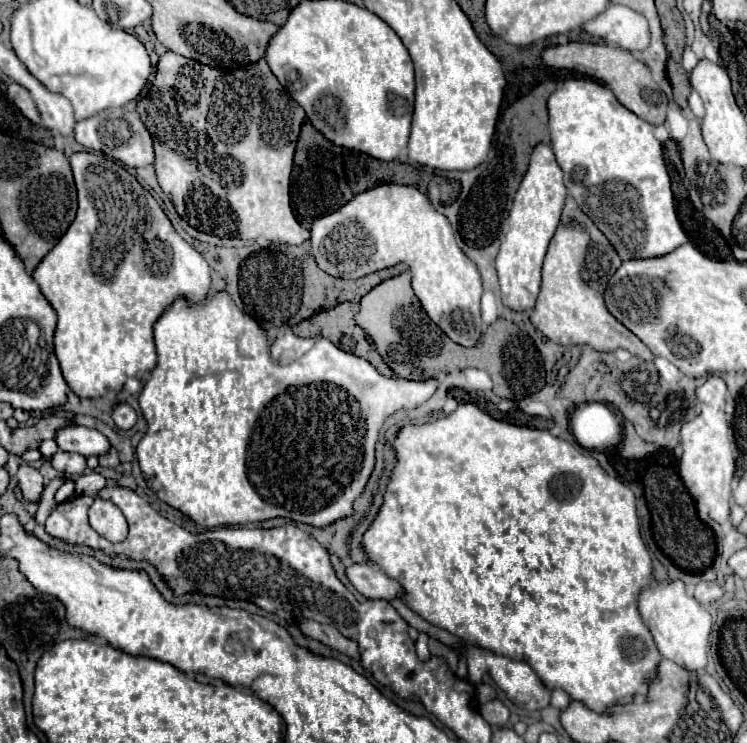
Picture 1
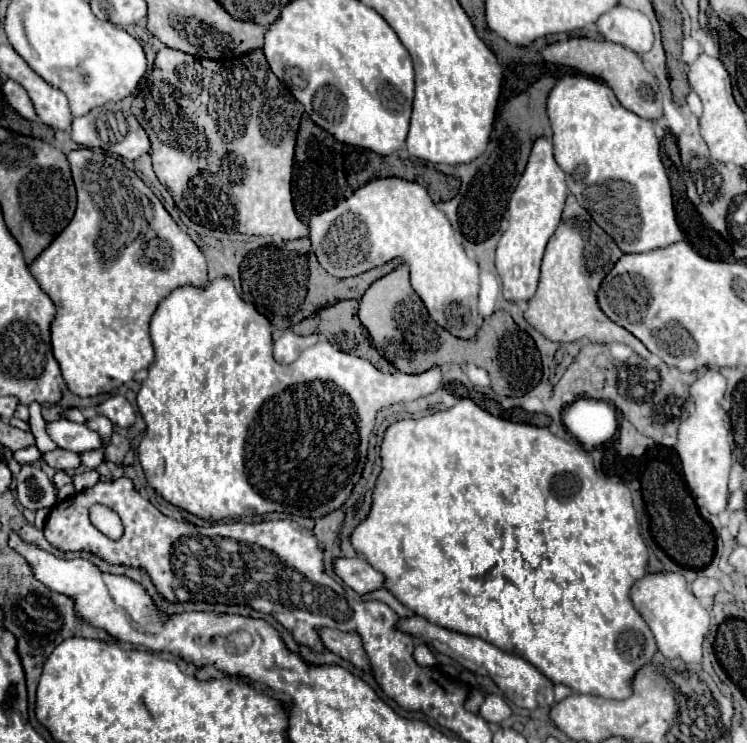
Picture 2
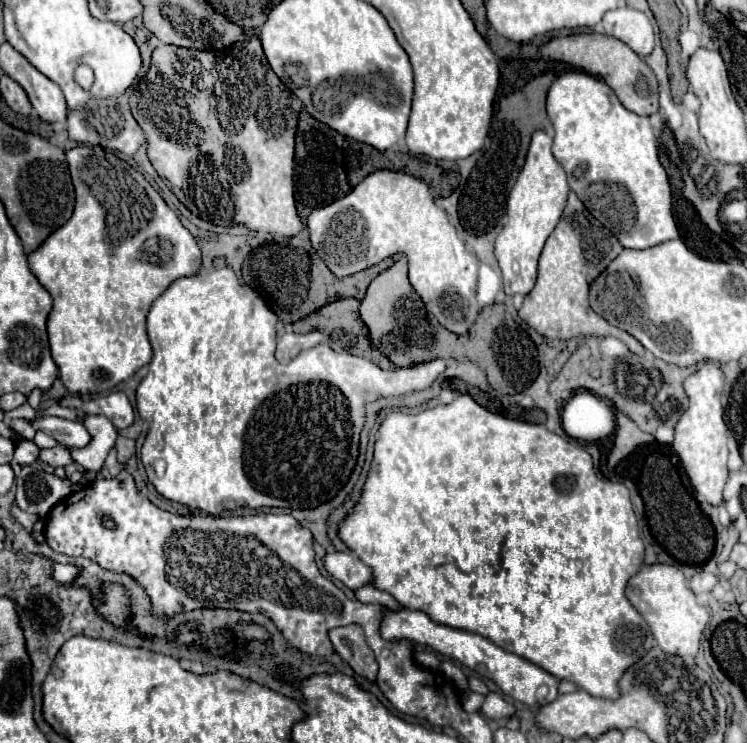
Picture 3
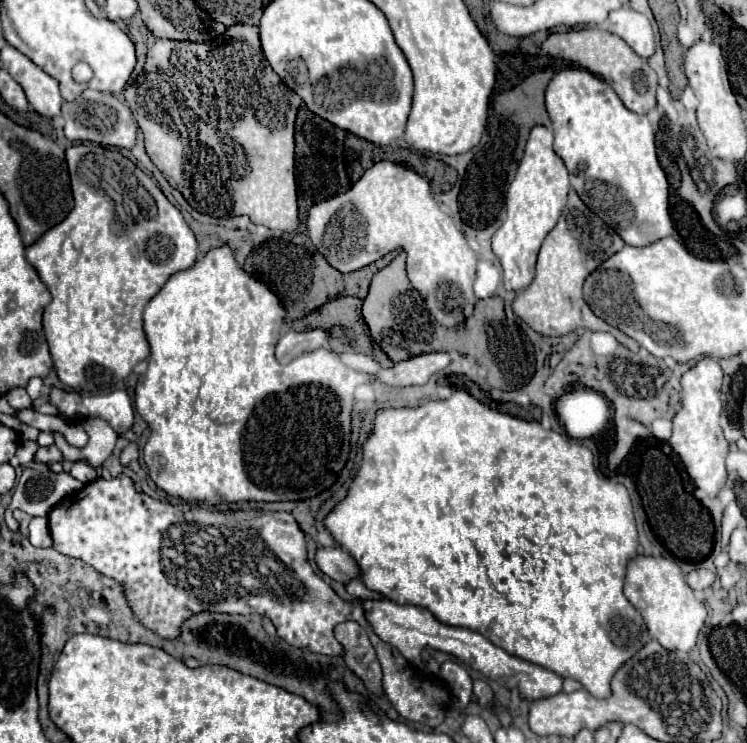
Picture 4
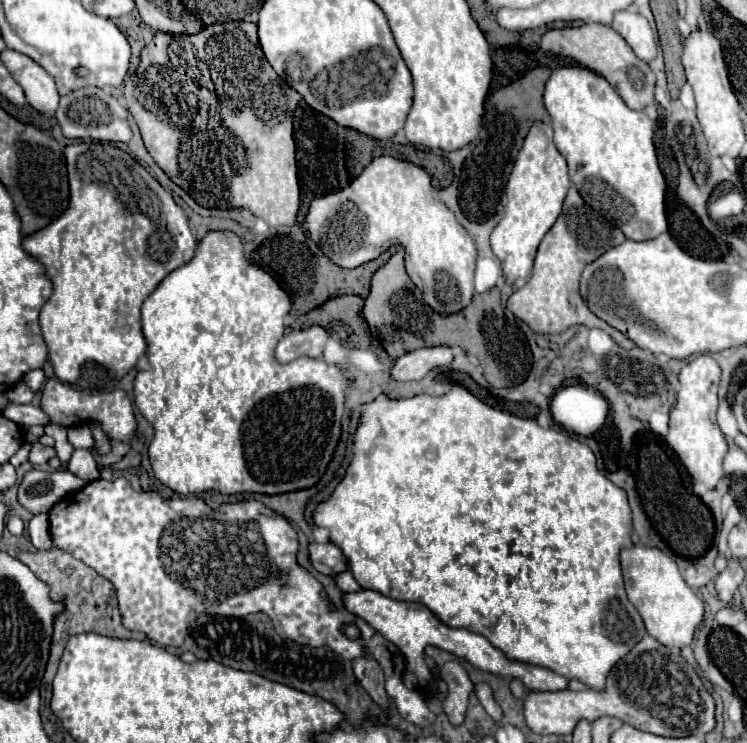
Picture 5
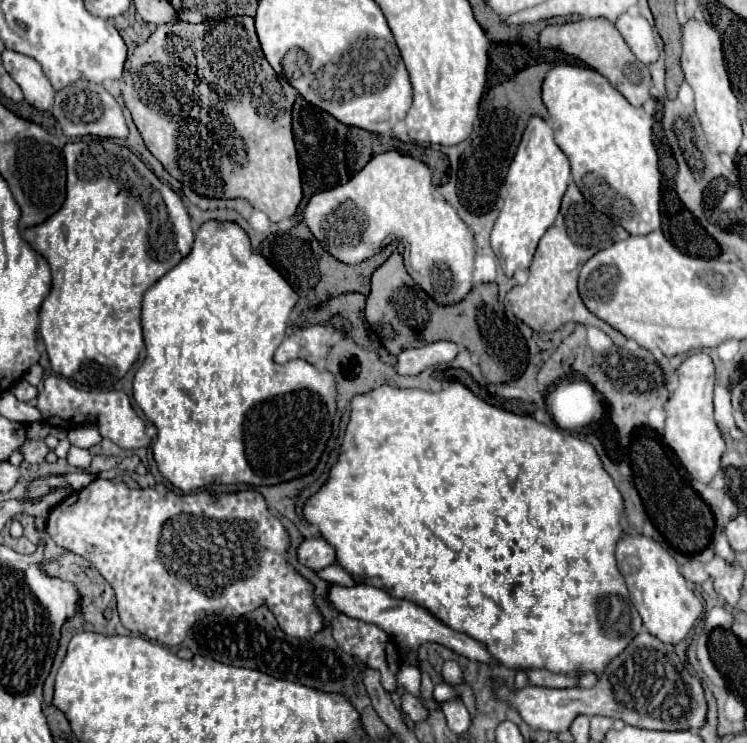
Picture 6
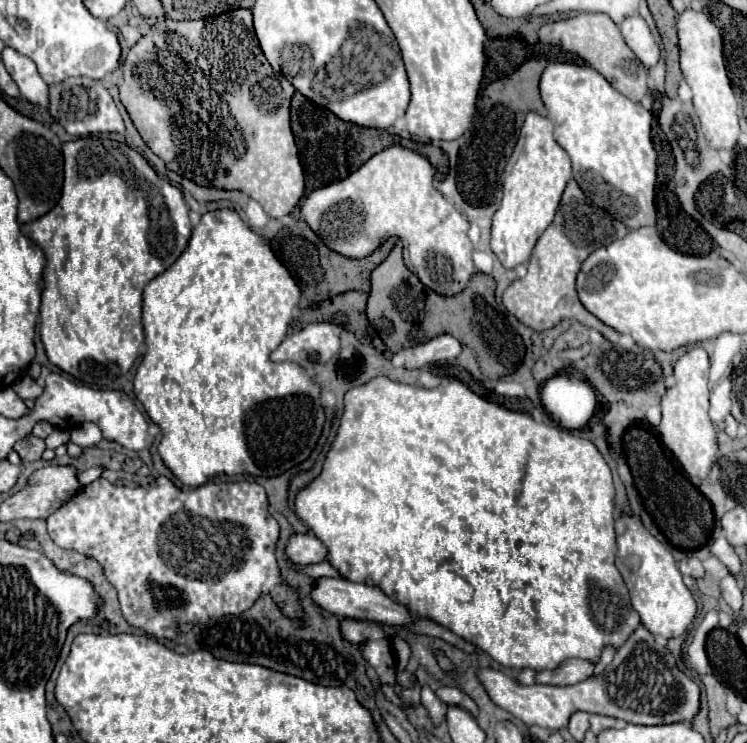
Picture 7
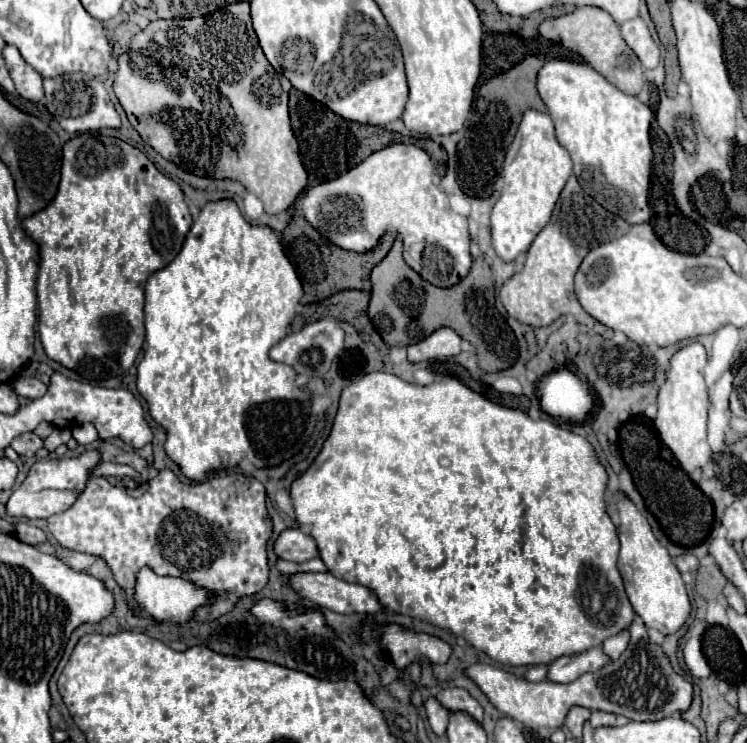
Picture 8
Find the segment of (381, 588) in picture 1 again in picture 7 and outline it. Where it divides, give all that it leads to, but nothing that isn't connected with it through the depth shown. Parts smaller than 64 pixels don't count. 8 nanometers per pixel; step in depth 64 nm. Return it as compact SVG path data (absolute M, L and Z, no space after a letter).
M292 534L286 544L286 556L294 564L314 564L326 558L326 548L312 534Z

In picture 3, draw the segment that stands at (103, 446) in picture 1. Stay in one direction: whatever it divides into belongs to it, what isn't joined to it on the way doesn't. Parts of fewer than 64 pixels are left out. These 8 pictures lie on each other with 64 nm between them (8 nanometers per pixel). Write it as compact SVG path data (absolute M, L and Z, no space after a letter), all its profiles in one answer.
M38 416L38 418L32 418L30 424L34 426L34 430L46 432L48 436L52 436L54 440L58 440L68 448L84 448L90 442L90 434L82 426L82 422L64 420L56 416L42 416L42 418Z

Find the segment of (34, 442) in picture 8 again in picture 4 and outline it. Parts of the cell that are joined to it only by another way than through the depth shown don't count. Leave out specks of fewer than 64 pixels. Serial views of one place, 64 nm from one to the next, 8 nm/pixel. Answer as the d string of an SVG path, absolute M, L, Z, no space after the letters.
M48 446L48 448L38 448L34 454L34 462L42 462L42 464L52 464L52 462L62 462L62 454L56 446Z

